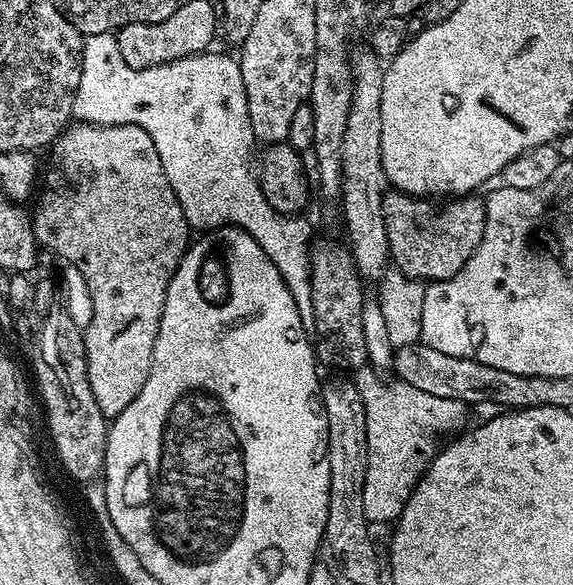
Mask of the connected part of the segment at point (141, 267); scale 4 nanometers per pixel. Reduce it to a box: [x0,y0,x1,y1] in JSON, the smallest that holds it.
[31,121,190,419]

